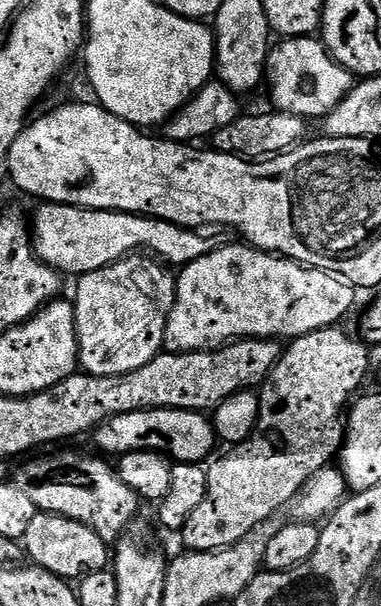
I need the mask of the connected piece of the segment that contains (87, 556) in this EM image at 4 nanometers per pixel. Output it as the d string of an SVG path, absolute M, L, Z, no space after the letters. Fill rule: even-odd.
M38 513L23 539L28 561L66 580L80 580L91 572L106 569L111 562L110 547L87 524L79 524L58 514Z

